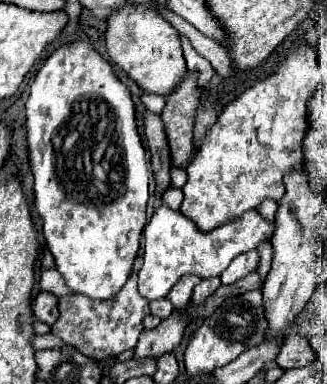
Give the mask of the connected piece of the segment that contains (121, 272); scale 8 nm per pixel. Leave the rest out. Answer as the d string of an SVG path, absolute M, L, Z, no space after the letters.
M75 40L71 44L63 44L59 46L41 66L41 70L35 74L35 80L31 84L31 92L29 92L29 100L27 100L27 144L29 144L29 158L31 158L31 172L35 176L35 208L43 220L43 234L45 234L45 242L49 252L55 258L55 266L61 272L61 276L65 278L65 284L75 292L75 294L83 294L87 298L97 298L97 300L107 300L113 294L117 294L123 284L127 282L131 268L133 268L133 260L139 252L139 244L141 244L141 232L148 223L147 203L149 200L149 162L147 162L147 154L141 142L141 136L137 132L137 120L135 120L135 102L131 98L129 88L115 78L111 64L99 54L95 52L95 48L89 42L83 40Z

